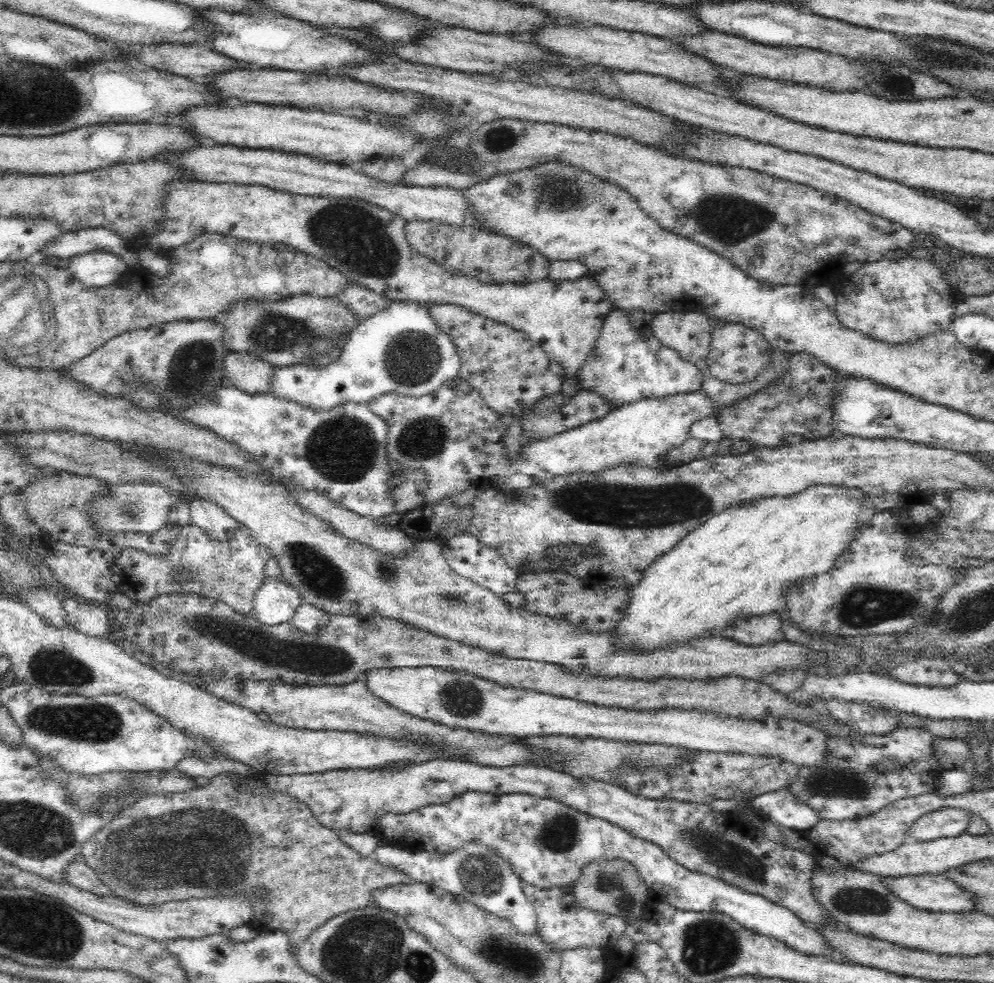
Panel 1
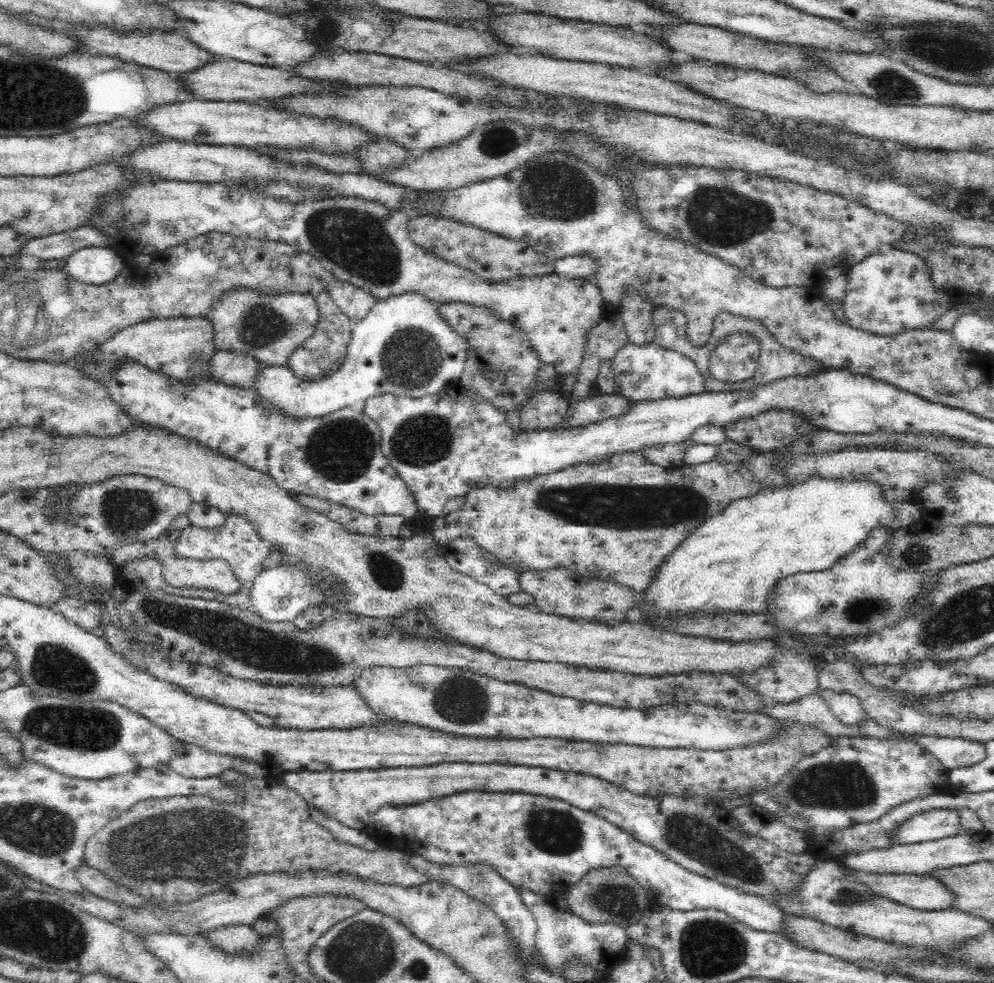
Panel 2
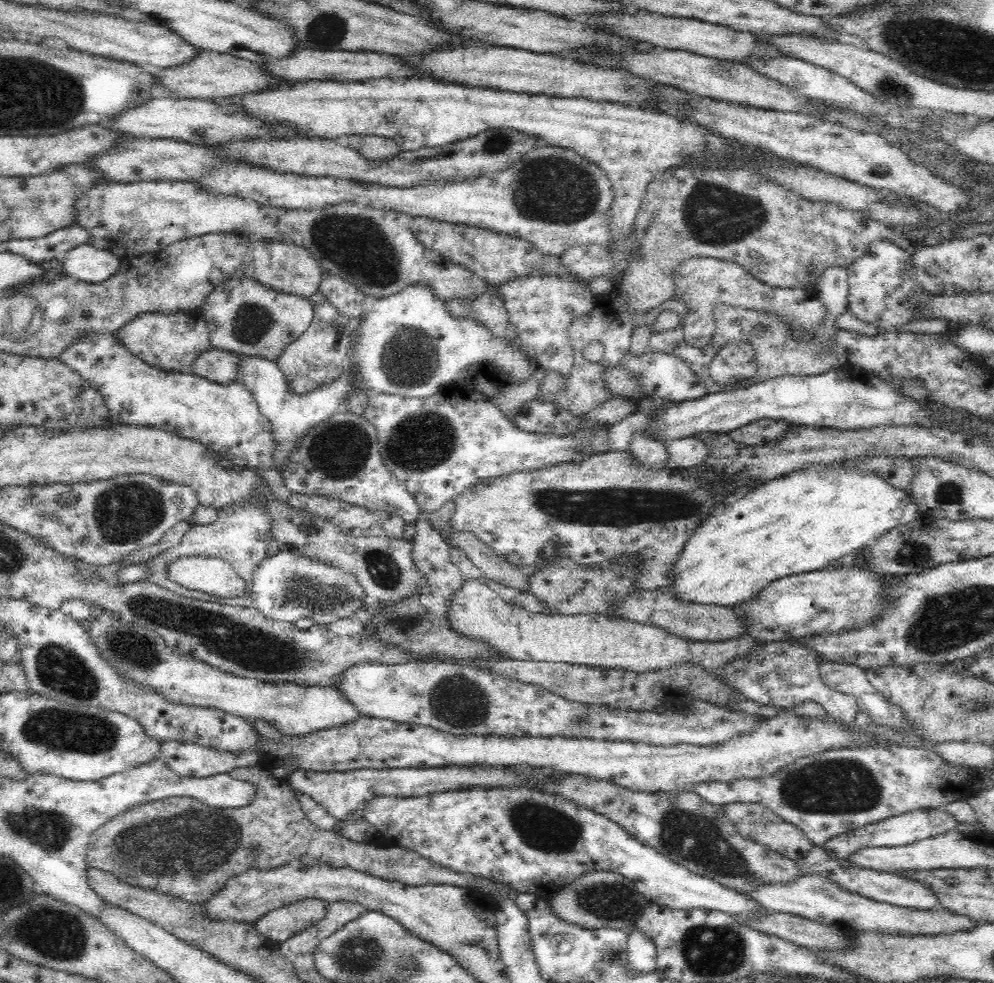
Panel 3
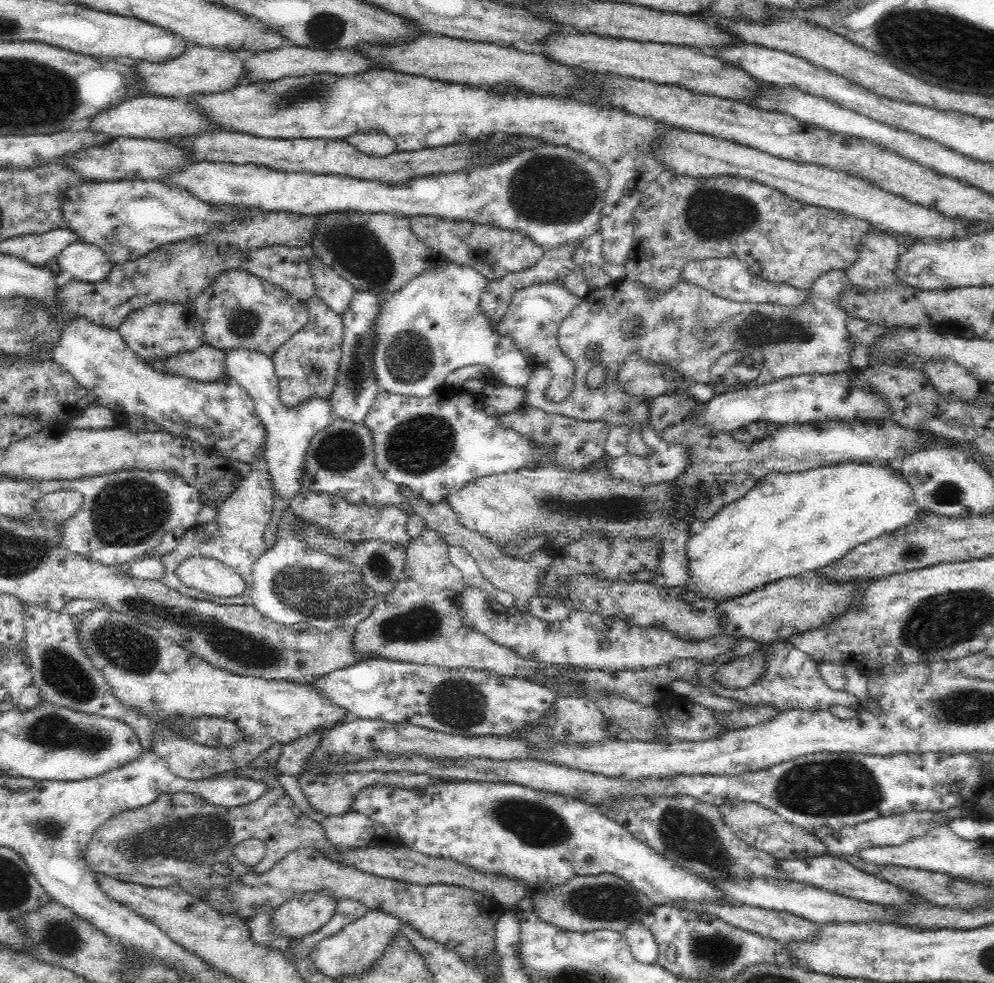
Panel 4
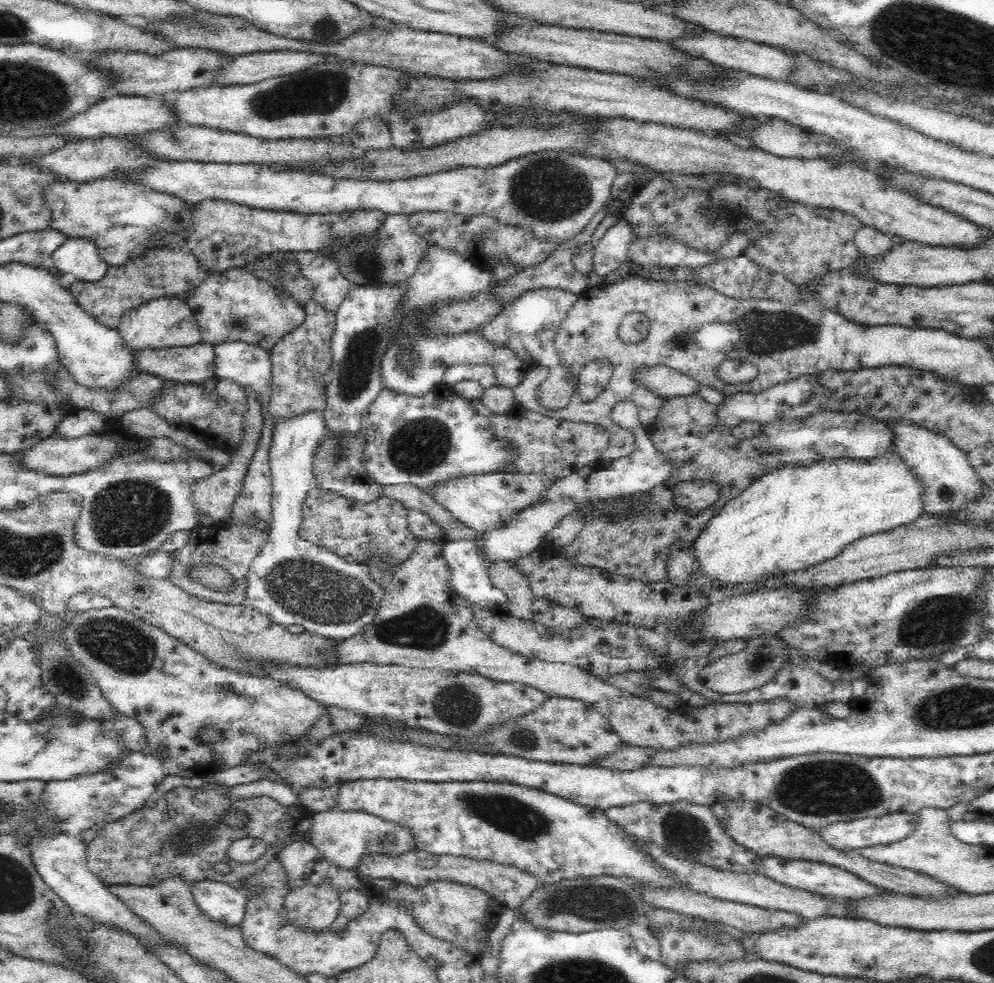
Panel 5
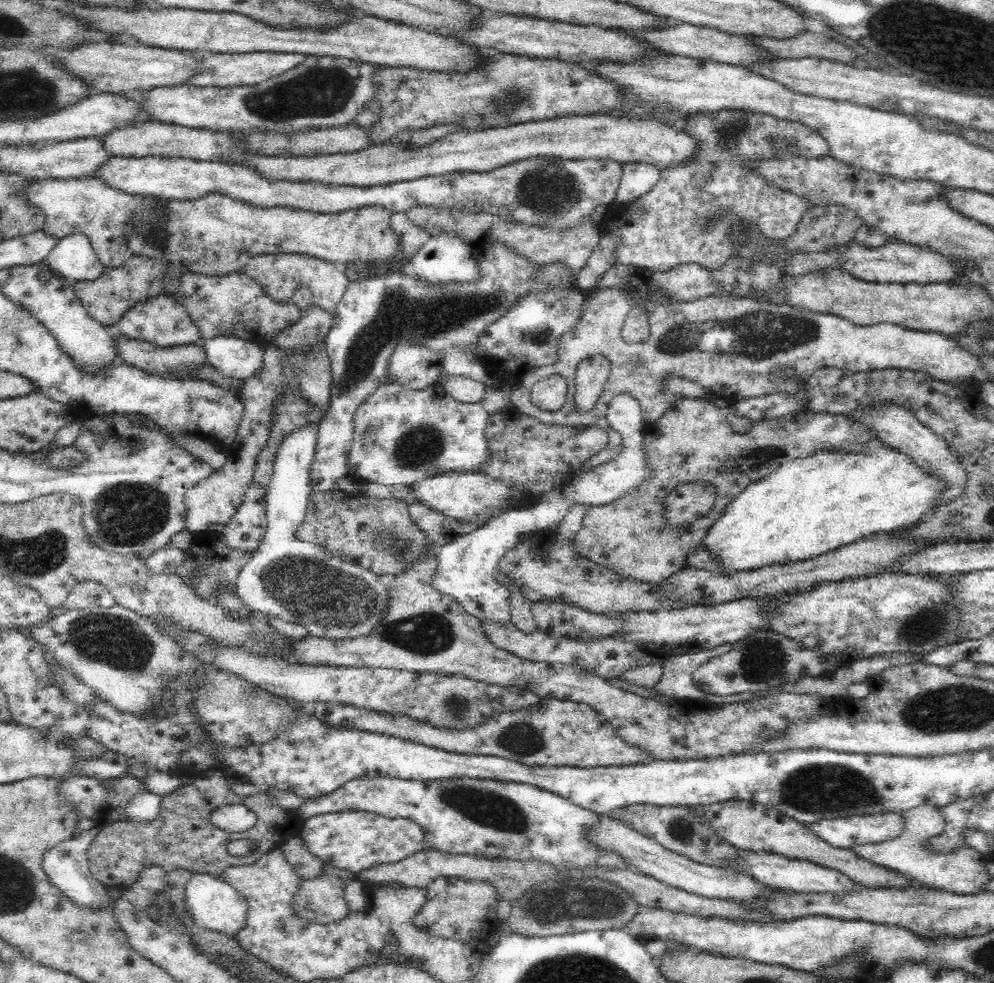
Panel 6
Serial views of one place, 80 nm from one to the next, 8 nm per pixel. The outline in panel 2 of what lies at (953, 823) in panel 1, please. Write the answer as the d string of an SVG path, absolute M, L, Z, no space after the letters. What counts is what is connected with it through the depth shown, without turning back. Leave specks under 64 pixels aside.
M938 809L918 813L895 830L896 844L940 840L961 834L958 810Z

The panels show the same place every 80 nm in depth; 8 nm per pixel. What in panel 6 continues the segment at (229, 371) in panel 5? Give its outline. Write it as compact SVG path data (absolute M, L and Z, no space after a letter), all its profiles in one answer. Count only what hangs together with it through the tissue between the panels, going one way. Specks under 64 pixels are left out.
M217 336L216 338L208 340L200 338L196 343L204 345L209 358L208 363L212 365L214 369L220 371L220 375L224 377L244 382L246 379L251 379L261 371L265 353L263 343L226 336Z

